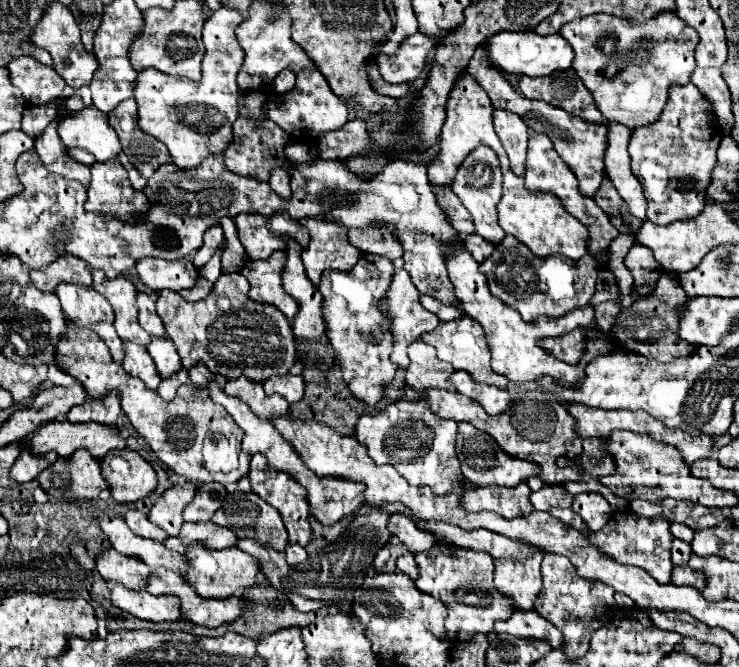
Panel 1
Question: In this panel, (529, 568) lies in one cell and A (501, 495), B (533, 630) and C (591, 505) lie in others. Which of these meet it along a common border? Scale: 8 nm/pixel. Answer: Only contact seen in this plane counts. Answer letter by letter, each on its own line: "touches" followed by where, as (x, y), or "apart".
A: apart
B: touches (524, 609)
C: apart

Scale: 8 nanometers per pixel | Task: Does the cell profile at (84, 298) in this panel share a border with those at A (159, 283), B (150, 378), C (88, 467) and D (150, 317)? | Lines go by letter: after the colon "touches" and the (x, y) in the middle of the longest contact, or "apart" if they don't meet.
A: apart
B: touches (124, 353)
C: apart
D: apart

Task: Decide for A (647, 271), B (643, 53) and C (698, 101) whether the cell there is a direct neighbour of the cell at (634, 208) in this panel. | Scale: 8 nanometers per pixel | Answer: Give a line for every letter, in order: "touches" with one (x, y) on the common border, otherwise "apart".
A: apart
B: touches (620, 124)
C: touches (635, 175)

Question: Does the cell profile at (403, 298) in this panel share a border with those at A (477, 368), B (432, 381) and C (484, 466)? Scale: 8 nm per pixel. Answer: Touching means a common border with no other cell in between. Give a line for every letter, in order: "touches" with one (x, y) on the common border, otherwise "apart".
A: touches (430, 331)
B: touches (407, 352)
C: apart

